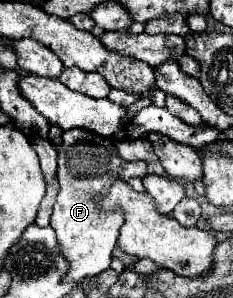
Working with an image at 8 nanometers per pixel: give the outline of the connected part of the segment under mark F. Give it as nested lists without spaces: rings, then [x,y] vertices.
[[[71,128],[63,132],[63,142],[57,148],[59,152],[59,184],[61,192],[53,206],[51,228],[57,232],[57,240],[63,256],[69,262],[67,280],[83,282],[85,278],[97,276],[111,266],[111,252],[117,244],[119,228],[123,224],[123,212],[103,210],[101,198],[109,194],[111,184],[121,178],[125,160],[119,158],[115,142],[103,138],[95,132],[83,128]]]

